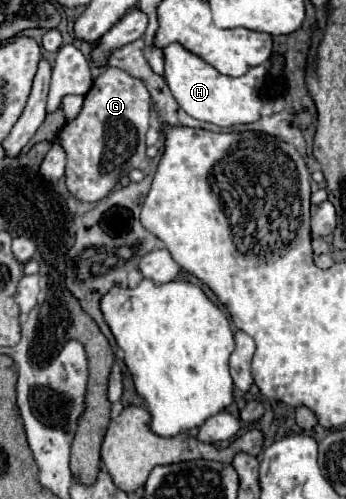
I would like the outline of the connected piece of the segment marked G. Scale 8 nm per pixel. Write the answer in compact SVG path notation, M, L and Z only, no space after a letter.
M109 66L93 80L81 114L59 132L67 152L67 188L75 198L97 202L113 190L123 170L147 168L145 134L149 130L151 108L151 94L145 84L119 68Z

